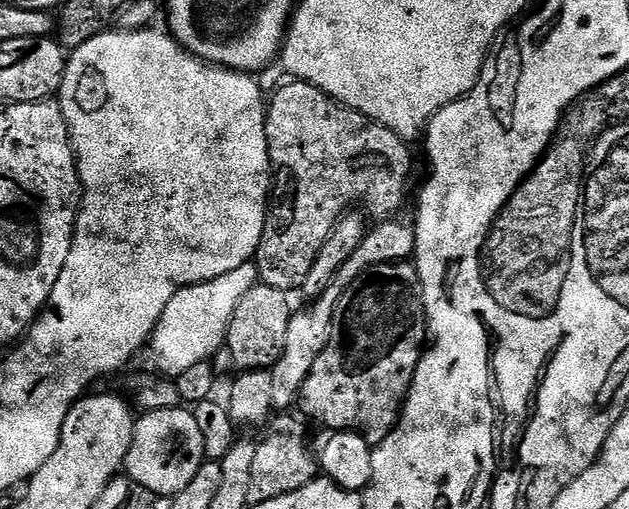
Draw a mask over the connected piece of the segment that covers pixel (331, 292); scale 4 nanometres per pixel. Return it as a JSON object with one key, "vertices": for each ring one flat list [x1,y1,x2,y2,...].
{"vertices":[[391,217,377,225,371,226,367,230,364,241,348,261,344,261,344,269,336,273,332,285,324,289,324,293,319,299,313,300,303,311,295,310,290,317,288,333,284,333,282,349,278,352,278,358,274,361,274,366,269,368,272,379,272,399,271,408,278,413,286,413,289,407,293,408,298,401,298,394,316,363,316,357,324,349,328,341,328,333,332,325,332,313,336,309,336,301,340,301,342,294,368,269,379,267,381,263,400,263,409,260,414,254,414,228,409,222,397,223,397,218]]}

